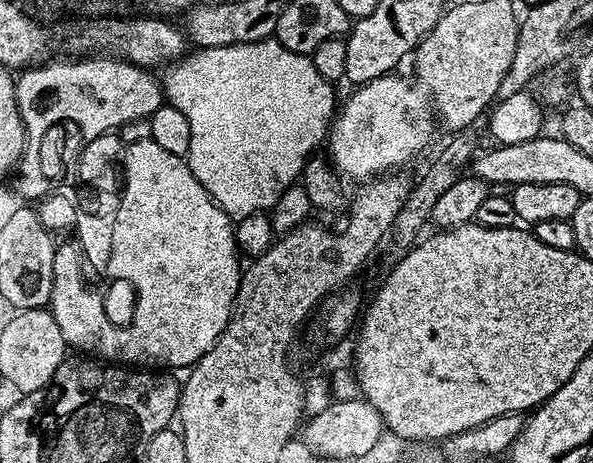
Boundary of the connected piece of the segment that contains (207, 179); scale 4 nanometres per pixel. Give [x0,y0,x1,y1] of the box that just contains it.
[161,38,337,222]

